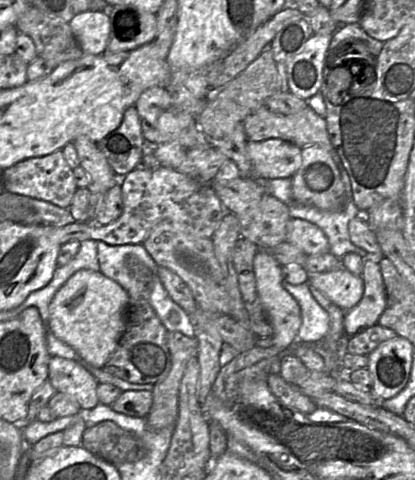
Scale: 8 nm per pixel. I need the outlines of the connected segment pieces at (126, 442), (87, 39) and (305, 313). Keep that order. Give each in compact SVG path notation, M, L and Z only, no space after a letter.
M102 421L86 428L82 436L81 447L111 464L135 463L146 454L144 445L132 432L112 421Z
M83 11L68 23L84 53L100 55L105 52L110 34L110 19L106 12Z
M283 280L285 290L296 300L301 312L301 325L297 340L302 343L321 342L330 329L327 311L315 300L310 284L292 285Z

